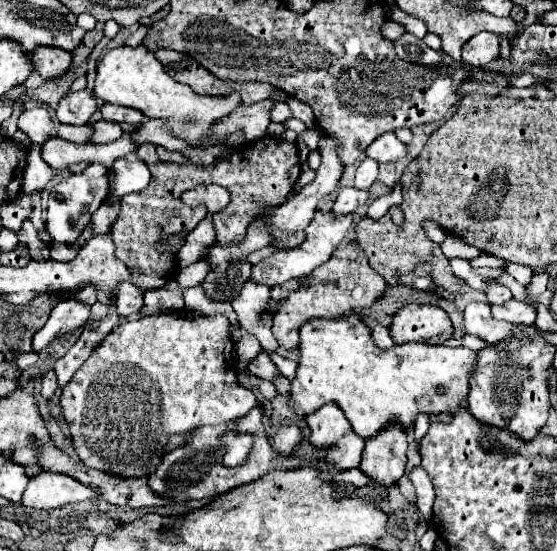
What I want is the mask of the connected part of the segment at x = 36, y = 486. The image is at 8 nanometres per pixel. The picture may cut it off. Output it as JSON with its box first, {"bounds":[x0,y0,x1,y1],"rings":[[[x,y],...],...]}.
{"bounds":[21,472,101,510],"rings":[[[39,472],[29,480],[21,502],[29,508],[49,510],[91,498],[101,498],[101,490],[93,486],[85,486],[67,474]]]}

